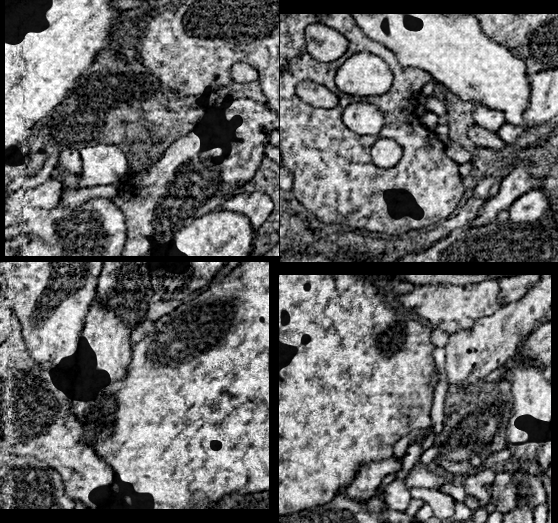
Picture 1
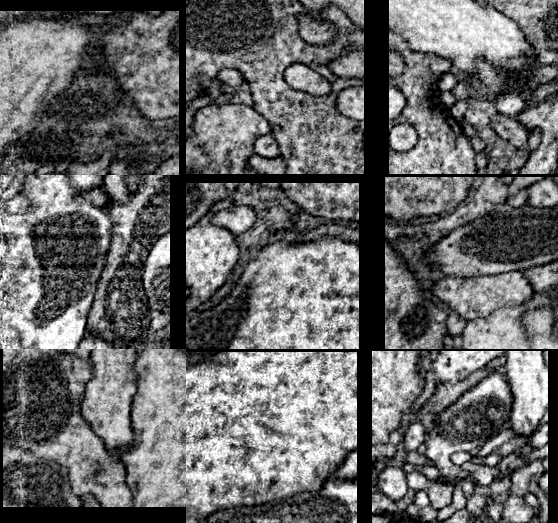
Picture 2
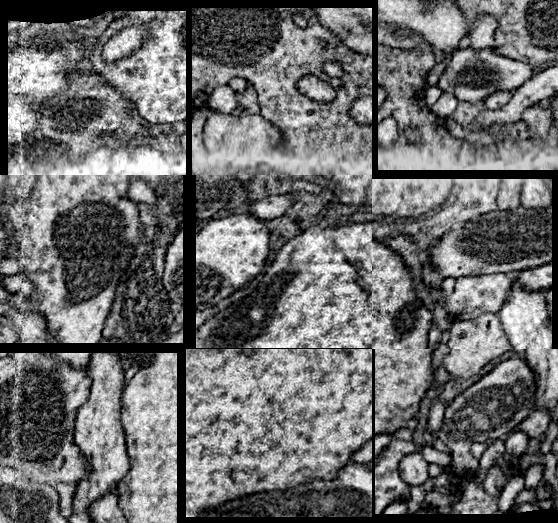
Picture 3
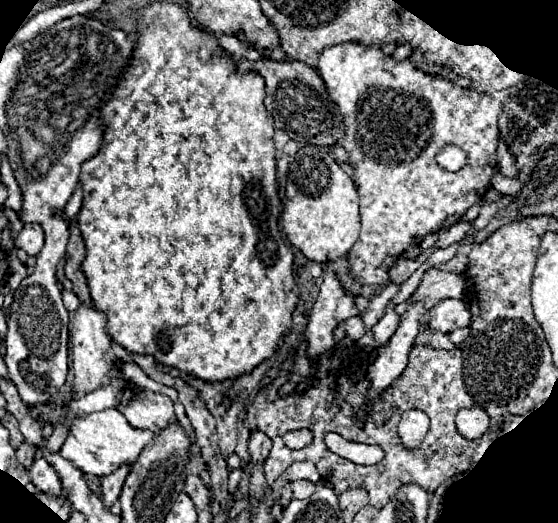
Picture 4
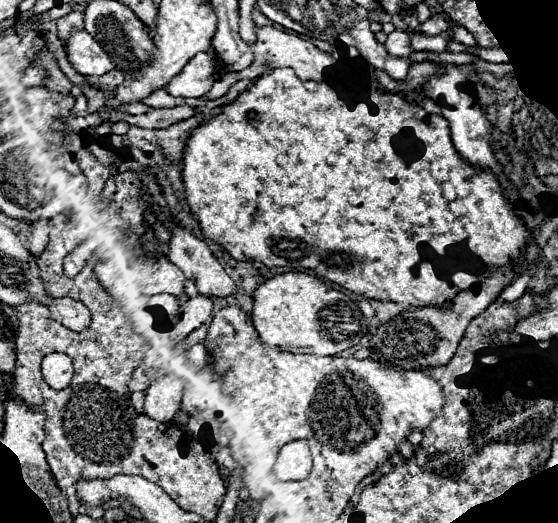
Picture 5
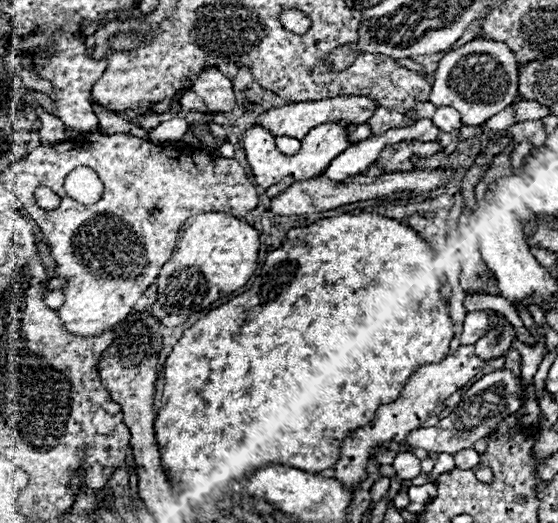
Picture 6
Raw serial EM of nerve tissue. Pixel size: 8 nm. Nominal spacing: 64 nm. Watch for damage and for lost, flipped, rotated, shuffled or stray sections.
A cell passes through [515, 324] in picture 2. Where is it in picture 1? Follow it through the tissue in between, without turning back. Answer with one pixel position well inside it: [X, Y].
[471, 356]

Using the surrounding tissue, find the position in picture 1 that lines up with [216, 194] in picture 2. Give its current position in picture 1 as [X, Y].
[234, 179]

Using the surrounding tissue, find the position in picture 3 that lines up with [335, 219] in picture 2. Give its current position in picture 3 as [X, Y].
[364, 208]

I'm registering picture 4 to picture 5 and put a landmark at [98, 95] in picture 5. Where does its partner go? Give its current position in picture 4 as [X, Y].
[210, 491]

